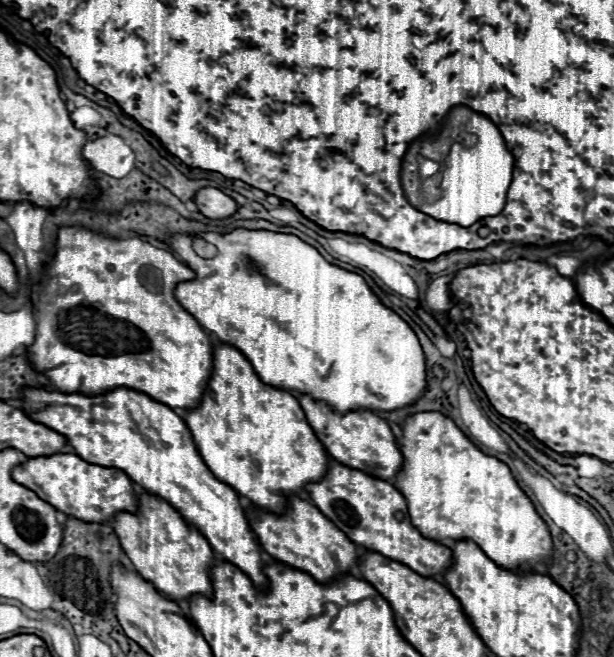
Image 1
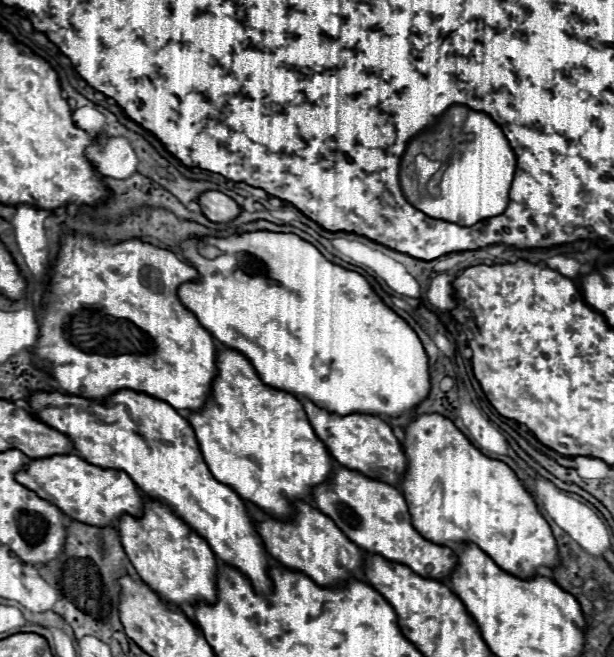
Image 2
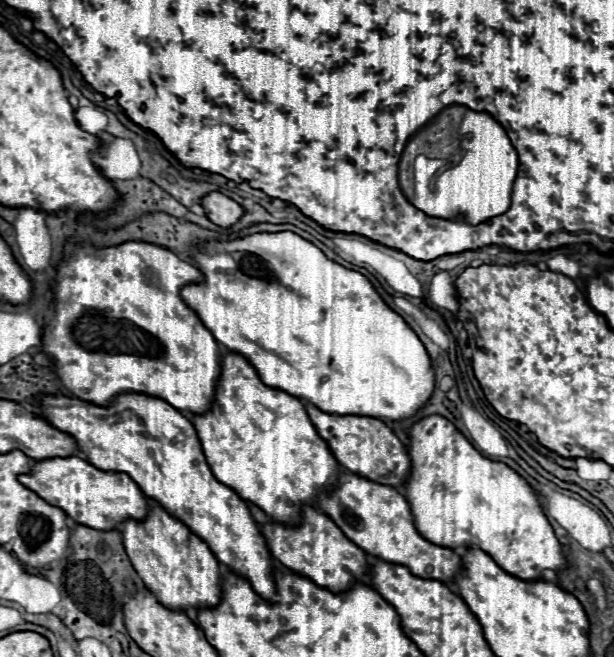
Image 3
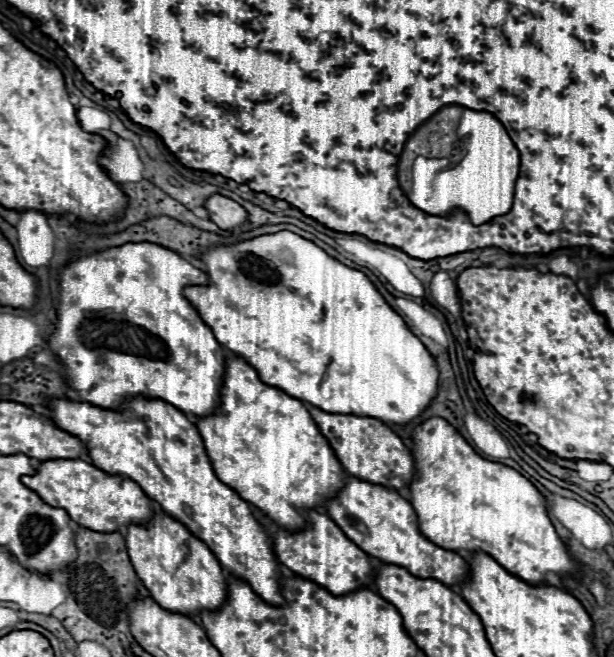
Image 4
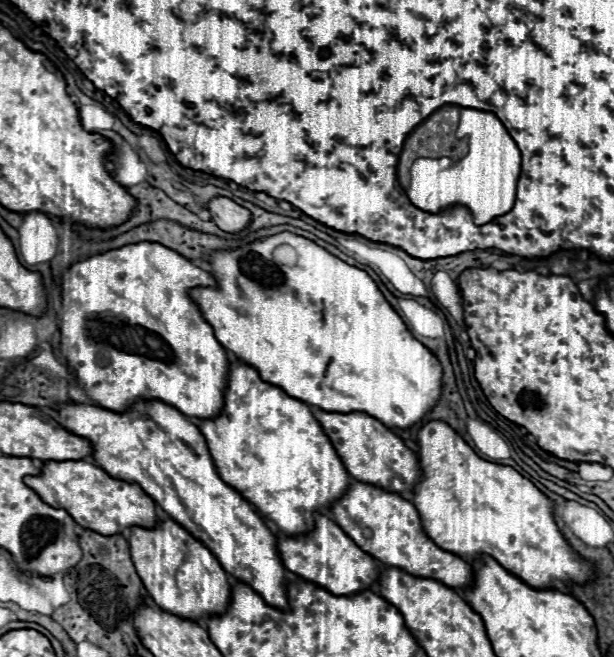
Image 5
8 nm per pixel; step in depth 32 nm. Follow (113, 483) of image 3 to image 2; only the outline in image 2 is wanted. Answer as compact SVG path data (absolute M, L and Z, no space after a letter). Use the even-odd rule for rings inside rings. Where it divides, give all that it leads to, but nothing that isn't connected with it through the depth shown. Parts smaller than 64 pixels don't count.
M74 454L32 460L26 470L16 472L16 480L82 524L106 528L116 526L124 514L136 518L144 514L144 498L128 474L120 470L102 470Z

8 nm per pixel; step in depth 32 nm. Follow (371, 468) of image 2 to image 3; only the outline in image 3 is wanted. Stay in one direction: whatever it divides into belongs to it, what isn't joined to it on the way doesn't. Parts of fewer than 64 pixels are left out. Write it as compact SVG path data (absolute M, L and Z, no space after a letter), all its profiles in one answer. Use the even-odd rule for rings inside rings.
M304 402L304 404L318 434L328 442L330 450L334 452L342 468L366 480L386 484L392 488L402 488L406 484L410 476L410 456L406 452L406 446L382 420L372 416L356 416L356 414L346 414L346 416L328 414L310 402Z

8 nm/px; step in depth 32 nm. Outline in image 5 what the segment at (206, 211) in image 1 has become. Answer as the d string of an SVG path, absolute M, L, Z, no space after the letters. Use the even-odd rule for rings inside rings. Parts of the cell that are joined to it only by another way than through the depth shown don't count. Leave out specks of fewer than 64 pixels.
M214 198L208 206L208 210L212 212L212 220L214 224L224 230L224 232L242 232L244 228L248 228L252 224L252 214L250 210L246 210L244 206L236 204L230 198Z

